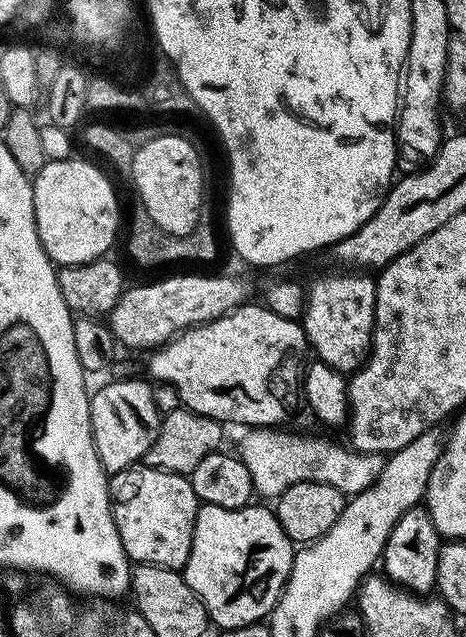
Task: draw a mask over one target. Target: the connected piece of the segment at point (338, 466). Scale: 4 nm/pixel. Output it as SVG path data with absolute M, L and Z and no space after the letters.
M251 429L239 443L239 460L249 471L256 492L277 497L286 487L298 483L333 485L344 497L359 495L381 477L386 458L379 453L356 451L350 446L330 443L327 439L306 439L303 435L282 435L279 429Z

